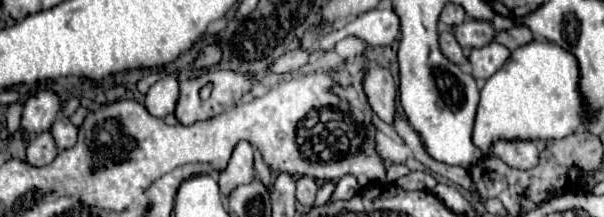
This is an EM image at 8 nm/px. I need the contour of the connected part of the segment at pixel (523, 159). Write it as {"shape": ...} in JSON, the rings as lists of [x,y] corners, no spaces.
{"shape":[[[499,140],[493,144],[493,154],[517,170],[529,170],[529,168],[539,164],[539,150],[537,150],[535,142]]]}

